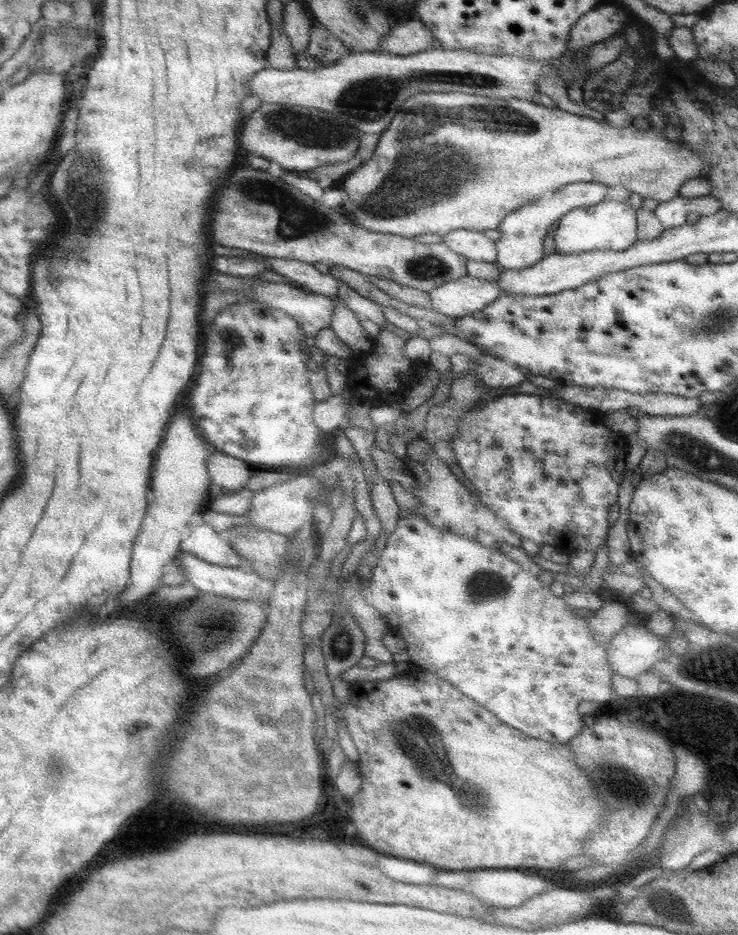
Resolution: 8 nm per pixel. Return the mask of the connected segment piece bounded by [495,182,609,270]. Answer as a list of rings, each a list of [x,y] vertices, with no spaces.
[[[575,182],[565,184],[562,188],[550,191],[546,195],[546,202],[531,202],[512,211],[502,219],[500,240],[497,240],[497,262],[508,270],[522,270],[536,264],[544,254],[544,238],[546,230],[559,218],[562,218],[570,210],[578,207],[594,206],[602,202],[608,194],[608,187],[599,182]]]

